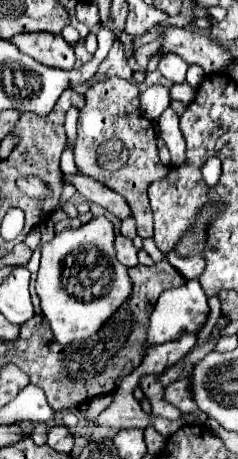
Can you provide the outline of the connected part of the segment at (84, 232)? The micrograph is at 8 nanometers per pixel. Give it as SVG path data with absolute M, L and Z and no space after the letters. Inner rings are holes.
M100 216L80 228L66 228L42 246L36 294L56 342L70 344L90 338L130 296L132 282L128 268L114 258L114 238L112 222Z

